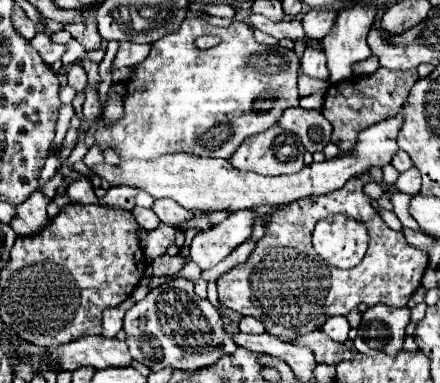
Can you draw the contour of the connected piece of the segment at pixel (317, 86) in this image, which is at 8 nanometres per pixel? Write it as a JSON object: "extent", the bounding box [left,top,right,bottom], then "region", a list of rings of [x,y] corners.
{"extent":[298,73,330,97],"region":[[[300,73],[300,77],[298,77],[298,91],[300,91],[302,97],[304,97],[304,95],[312,95],[312,93],[316,93],[316,91],[326,91],[328,87],[330,87],[330,81],[312,79],[312,77],[304,75],[304,73]]]}

